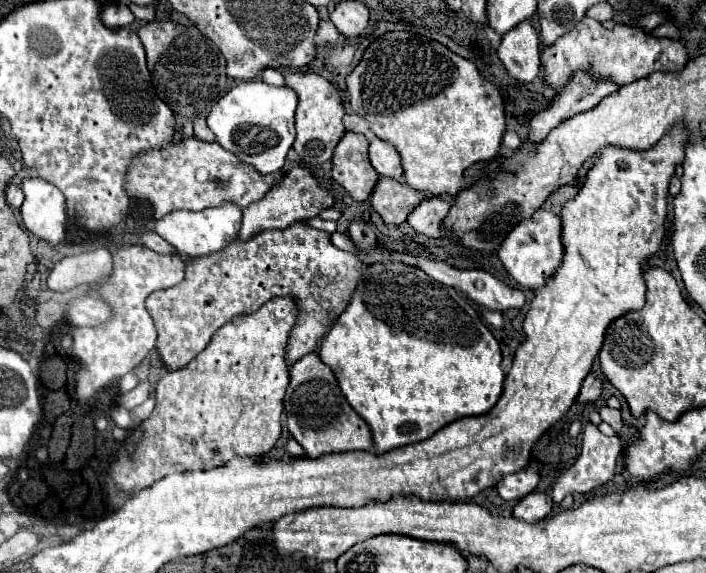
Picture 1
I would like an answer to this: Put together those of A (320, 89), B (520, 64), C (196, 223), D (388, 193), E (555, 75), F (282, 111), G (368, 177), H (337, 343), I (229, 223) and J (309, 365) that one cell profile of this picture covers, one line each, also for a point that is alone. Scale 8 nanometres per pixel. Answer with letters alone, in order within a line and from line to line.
A
B
C I
D
E
F
G
H
J

